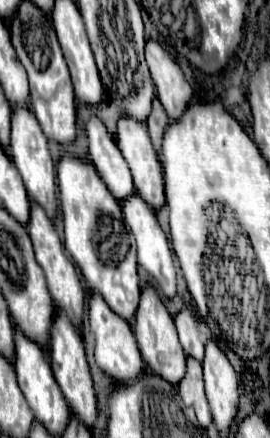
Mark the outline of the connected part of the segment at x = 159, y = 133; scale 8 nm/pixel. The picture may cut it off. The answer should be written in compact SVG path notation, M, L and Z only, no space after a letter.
M155 97L151 115L147 117L147 127L149 127L149 135L151 135L151 141L153 141L153 147L157 149L157 153L161 149L161 141L163 141L163 133L165 133L167 125L169 125L169 117L167 117L161 101Z

